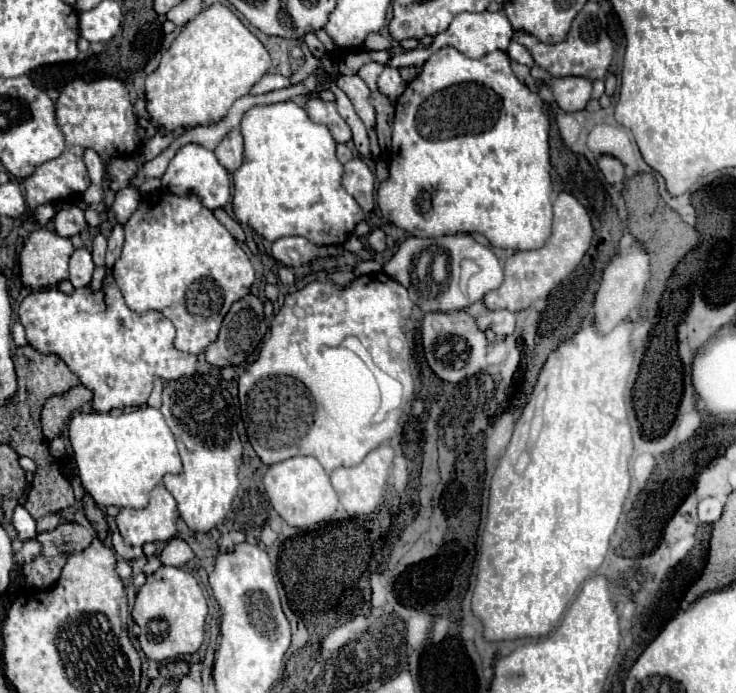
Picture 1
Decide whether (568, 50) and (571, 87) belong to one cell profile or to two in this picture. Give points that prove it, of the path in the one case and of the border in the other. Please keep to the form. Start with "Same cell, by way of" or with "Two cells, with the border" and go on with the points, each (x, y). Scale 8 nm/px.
Two cells, with the border (536, 65), (541, 66), (556, 78), (577, 76), (588, 78), (588, 80), (592, 81)

